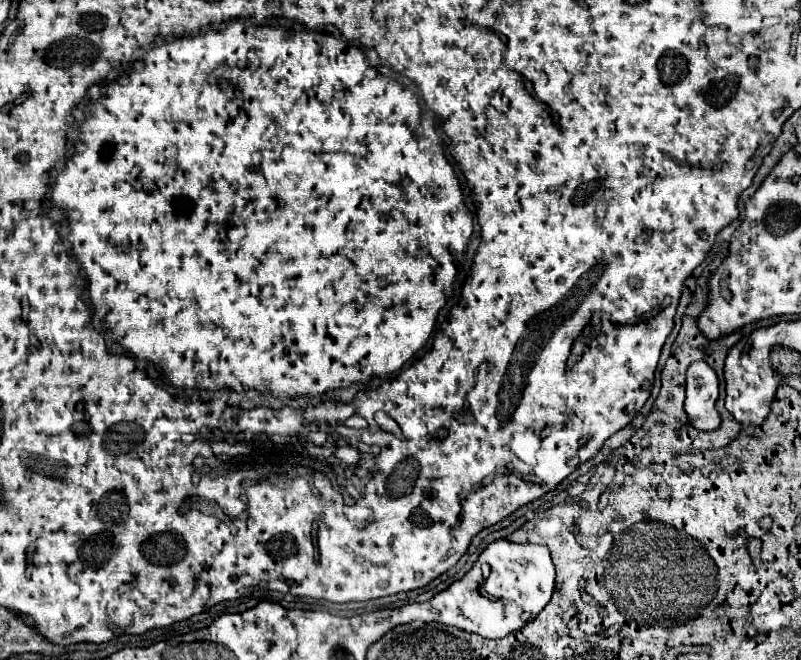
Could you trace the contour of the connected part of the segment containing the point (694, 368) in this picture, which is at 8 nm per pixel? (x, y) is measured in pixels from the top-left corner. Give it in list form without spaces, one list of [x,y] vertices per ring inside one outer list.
[[[701,360],[693,362],[687,368],[687,398],[685,412],[691,424],[697,430],[715,430],[721,424],[721,418],[715,410],[719,397],[719,379],[709,364],[701,364]]]

